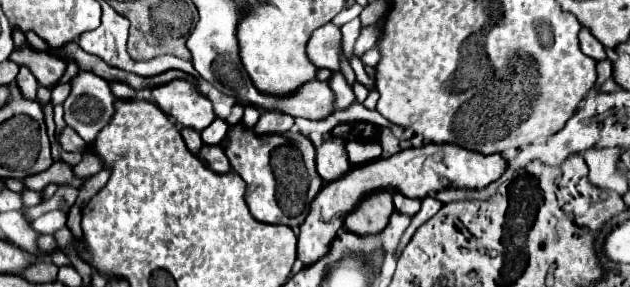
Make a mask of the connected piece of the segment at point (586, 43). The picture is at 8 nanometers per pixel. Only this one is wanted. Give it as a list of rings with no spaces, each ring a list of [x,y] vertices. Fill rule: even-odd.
[[[581,28],[581,32],[579,32],[579,42],[581,42],[581,50],[583,50],[583,54],[587,54],[589,58],[593,58],[593,60],[603,60],[605,58],[605,48],[603,48],[603,44],[591,34],[591,30],[589,28]]]

